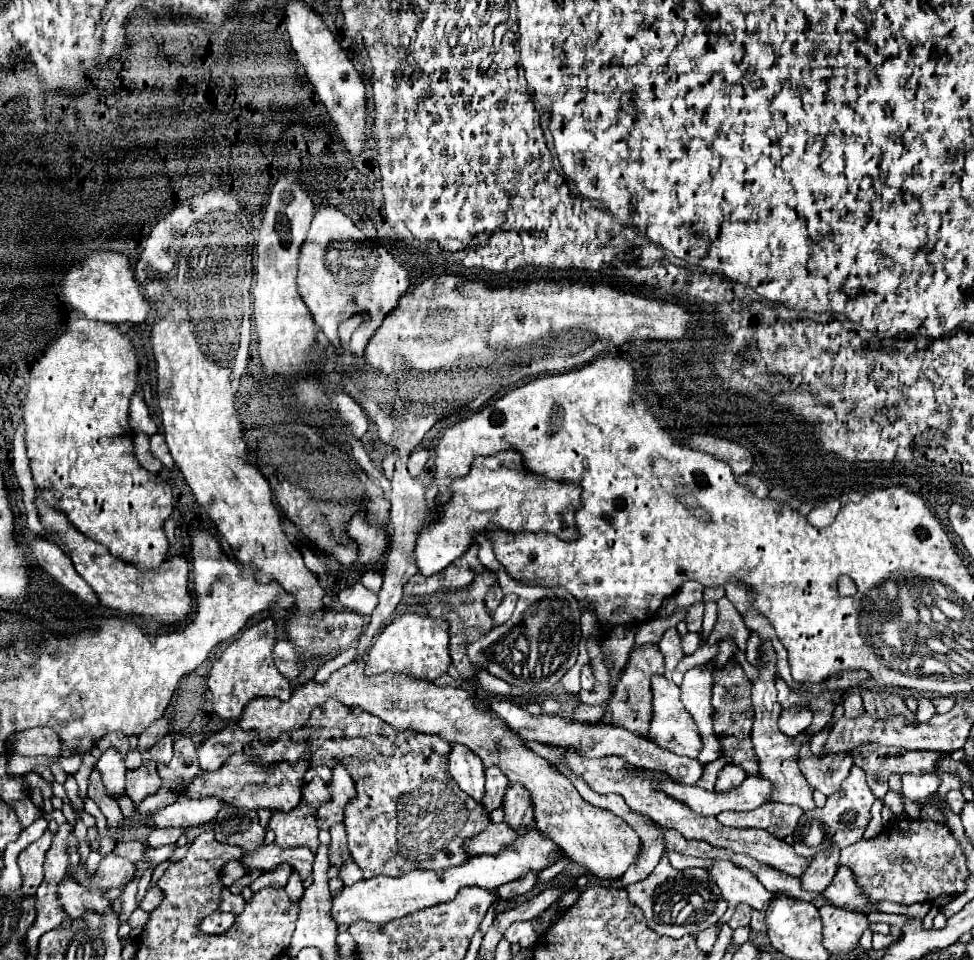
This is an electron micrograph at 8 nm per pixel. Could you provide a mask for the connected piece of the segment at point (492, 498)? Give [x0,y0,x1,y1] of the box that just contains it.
[412,451,582,575]

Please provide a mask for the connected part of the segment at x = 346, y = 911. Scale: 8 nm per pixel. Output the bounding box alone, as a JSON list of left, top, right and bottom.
[332,831,558,925]

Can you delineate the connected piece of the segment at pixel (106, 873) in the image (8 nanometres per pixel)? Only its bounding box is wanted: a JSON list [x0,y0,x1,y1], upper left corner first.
[94,853,136,887]

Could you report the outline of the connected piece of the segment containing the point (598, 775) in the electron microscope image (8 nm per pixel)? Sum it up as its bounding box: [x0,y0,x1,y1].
[562,749,810,877]

